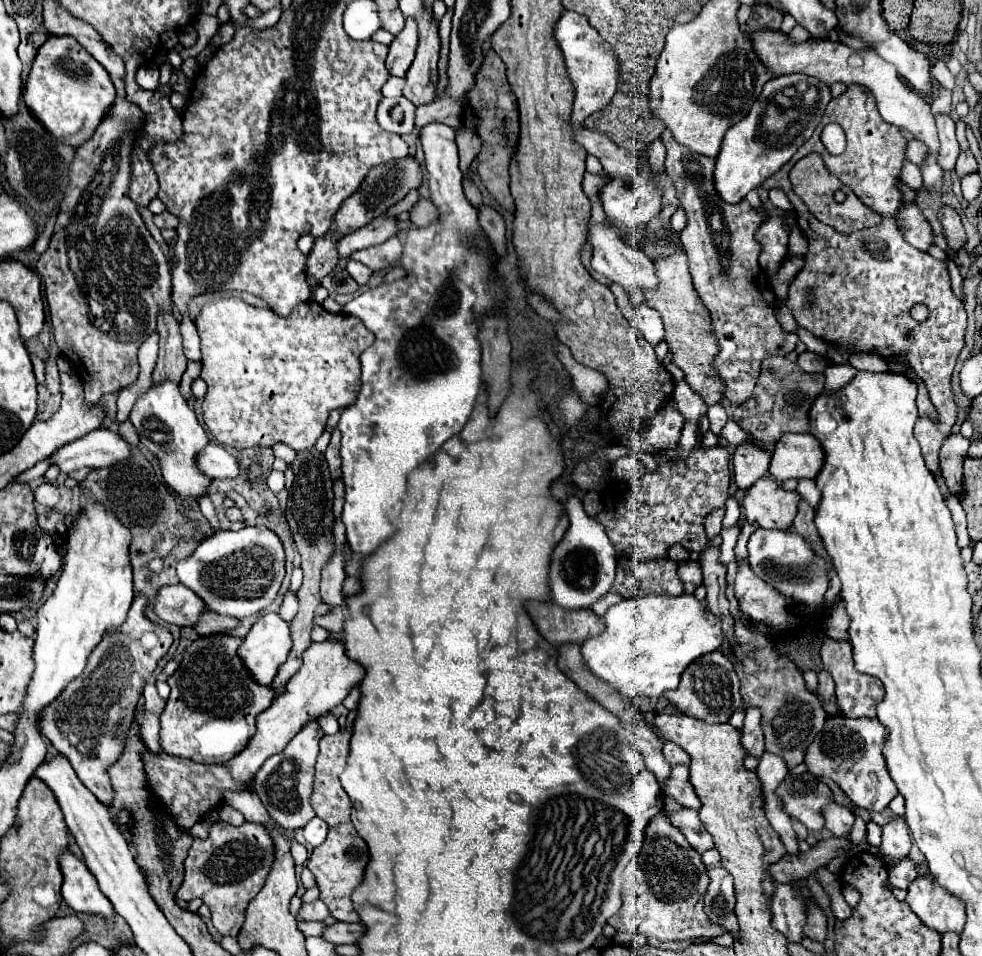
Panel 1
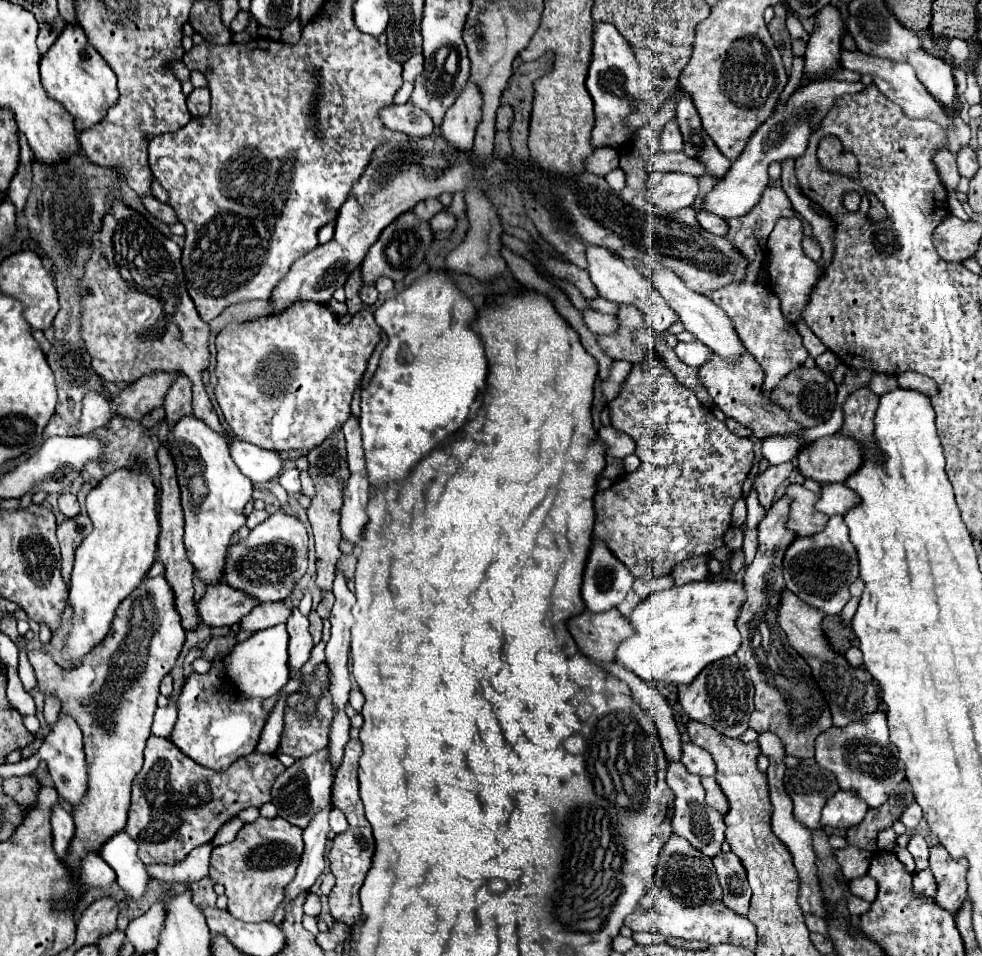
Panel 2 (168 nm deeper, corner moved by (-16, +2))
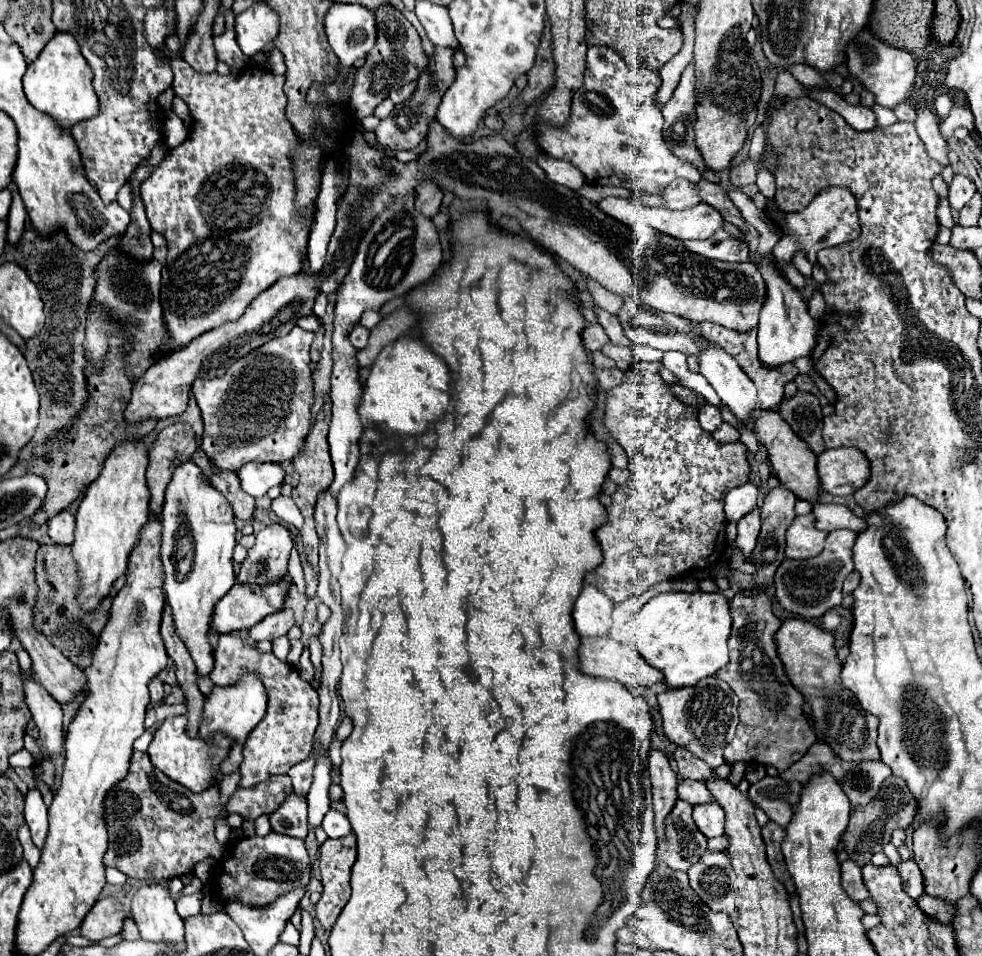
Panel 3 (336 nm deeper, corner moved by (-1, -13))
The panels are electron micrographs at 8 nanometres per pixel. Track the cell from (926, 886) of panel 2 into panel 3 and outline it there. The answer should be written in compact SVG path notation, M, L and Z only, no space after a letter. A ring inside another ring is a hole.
M923 895L921 899L917 899L919 907L925 911L925 915L945 923L945 921L951 921L953 915L955 915L955 905L945 901L945 899L935 899L931 895Z

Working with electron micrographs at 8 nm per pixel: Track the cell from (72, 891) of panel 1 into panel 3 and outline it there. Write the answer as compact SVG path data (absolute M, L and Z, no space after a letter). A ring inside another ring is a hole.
M29 789L25 795L25 821L29 825L33 843L37 847L43 847L49 823L47 823L47 805L43 803L39 789Z

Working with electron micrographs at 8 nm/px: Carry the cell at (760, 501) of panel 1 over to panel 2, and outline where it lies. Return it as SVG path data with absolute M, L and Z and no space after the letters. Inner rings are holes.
M790 484L786 488L786 496L792 498L790 516L786 520L786 526L792 532L796 532L800 536L810 536L810 534L816 534L824 528L824 524L828 522L828 516L824 516L822 512L818 512L814 508L818 494L806 490L804 486Z

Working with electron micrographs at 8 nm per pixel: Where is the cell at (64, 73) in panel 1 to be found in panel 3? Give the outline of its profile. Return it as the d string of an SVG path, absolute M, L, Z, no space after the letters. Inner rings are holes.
M59 31L41 51L41 55L27 67L23 75L23 87L29 103L51 115L63 129L71 129L73 123L91 119L97 115L99 101L93 89L93 71L85 57L81 55L81 47L71 33Z

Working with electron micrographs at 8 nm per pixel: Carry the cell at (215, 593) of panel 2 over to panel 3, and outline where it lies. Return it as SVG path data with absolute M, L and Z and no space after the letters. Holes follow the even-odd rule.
M289 575L277 579L271 585L263 585L263 587L235 583L229 589L229 593L223 599L219 599L219 603L215 605L215 613L213 613L211 627L217 629L219 633L233 633L233 631L241 631L241 629L251 629L255 623L259 623L267 615L277 613L277 611L283 609L283 603L287 599L287 593L289 593L291 583L293 583L293 579Z

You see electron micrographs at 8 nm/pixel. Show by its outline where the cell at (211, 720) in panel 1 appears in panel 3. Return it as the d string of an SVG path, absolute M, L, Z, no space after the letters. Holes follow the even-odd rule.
M167 717L153 733L153 741L147 753L155 769L165 773L169 779L177 781L179 785L187 787L189 791L201 793L217 779L219 763L229 753L229 739L225 739L223 735L215 735L211 745L205 743L201 737L191 739L189 735L185 735L185 723L187 723L185 717Z

